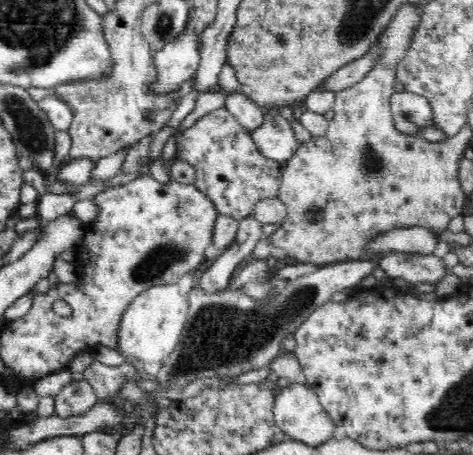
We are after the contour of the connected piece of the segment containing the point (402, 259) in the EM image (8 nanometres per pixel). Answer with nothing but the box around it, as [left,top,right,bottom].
[379,251,445,284]

